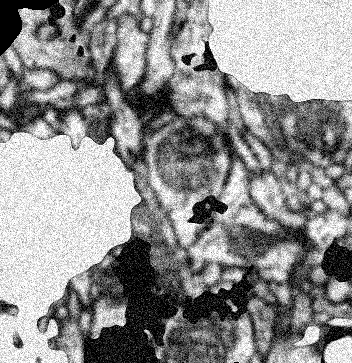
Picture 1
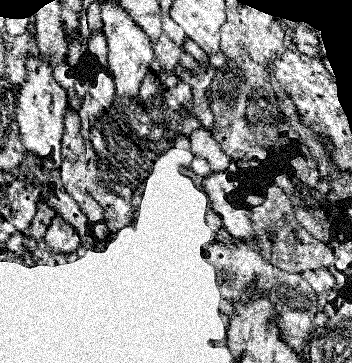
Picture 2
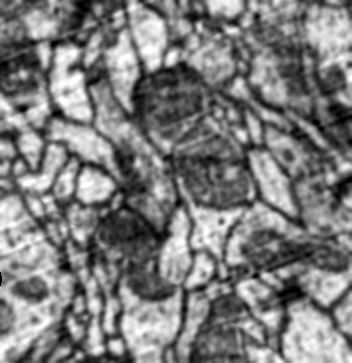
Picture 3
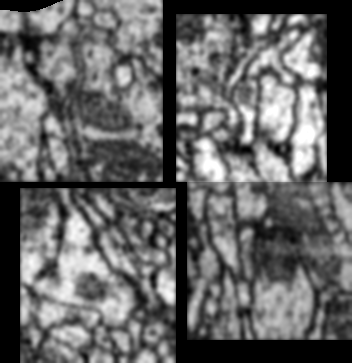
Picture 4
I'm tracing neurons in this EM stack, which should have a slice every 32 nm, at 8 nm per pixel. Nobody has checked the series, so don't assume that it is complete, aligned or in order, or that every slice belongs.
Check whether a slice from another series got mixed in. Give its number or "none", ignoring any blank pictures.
none

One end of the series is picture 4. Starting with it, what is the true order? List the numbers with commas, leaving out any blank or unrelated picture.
4, 1, 3, 2

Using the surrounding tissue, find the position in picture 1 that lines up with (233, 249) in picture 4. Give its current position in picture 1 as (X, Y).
(84, 279)

